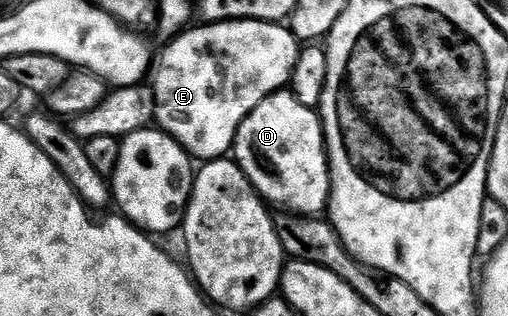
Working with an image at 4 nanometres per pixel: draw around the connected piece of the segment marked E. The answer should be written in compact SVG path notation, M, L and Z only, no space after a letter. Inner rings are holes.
M247 18L235 20L233 22L212 22L209 24L198 24L195 30L186 28L177 36L171 37L170 42L162 50L162 55L157 55L156 61L152 66L152 85L154 87L154 99L158 104L158 113L156 122L161 129L173 136L176 141L183 146L195 159L213 160L229 155L234 149L234 137L238 134L240 124L252 112L252 108L256 108L256 104L260 104L268 95L275 94L276 91L283 89L289 83L292 72L296 68L296 60L298 59L298 51L300 43L294 37L293 30L285 25L277 22L253 22Z

